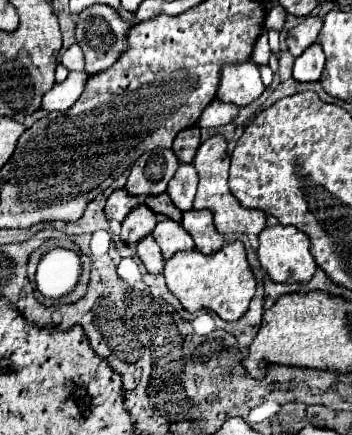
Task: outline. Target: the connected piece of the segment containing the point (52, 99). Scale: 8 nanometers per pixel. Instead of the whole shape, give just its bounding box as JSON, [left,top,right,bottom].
[42,72,88,112]

